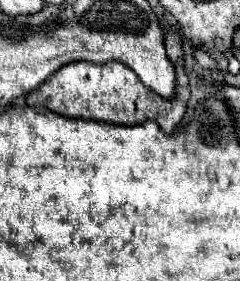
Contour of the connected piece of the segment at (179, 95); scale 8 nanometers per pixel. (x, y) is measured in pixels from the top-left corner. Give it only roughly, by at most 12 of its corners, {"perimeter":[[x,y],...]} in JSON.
{"perimeter":[[160,22],[178,88],[162,98],[122,62],[72,62],[26,96],[66,118],[154,120],[172,134],[190,86],[182,38]]}

